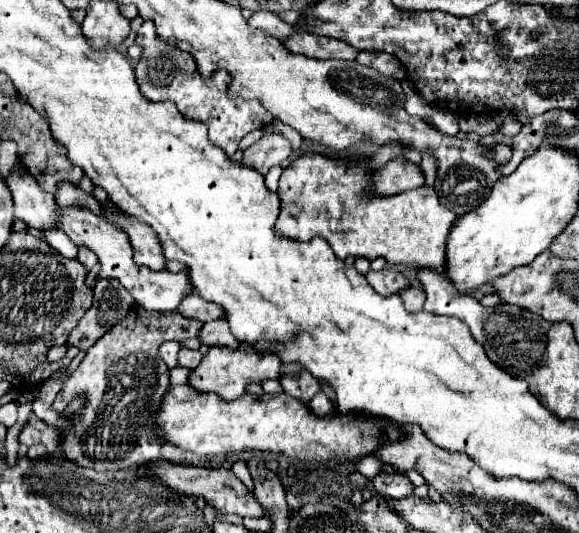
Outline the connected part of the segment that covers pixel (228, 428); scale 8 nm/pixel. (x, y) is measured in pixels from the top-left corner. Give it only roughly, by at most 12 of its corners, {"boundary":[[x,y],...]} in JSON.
{"boundary":[[166,392],[160,438],[198,456],[258,448],[356,462],[378,428],[288,394]]}

